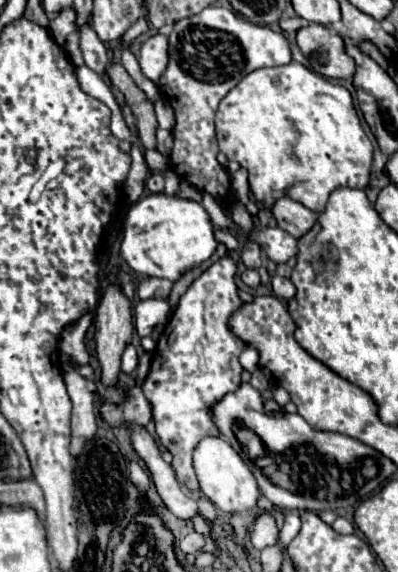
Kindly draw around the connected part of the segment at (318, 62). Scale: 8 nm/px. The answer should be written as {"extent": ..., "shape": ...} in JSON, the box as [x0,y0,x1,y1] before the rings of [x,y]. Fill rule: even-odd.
{"extent":[298,24,354,78],"shape":[[[322,24],[298,30],[298,46],[314,72],[326,78],[352,78],[354,60],[344,52],[344,40]]]}

